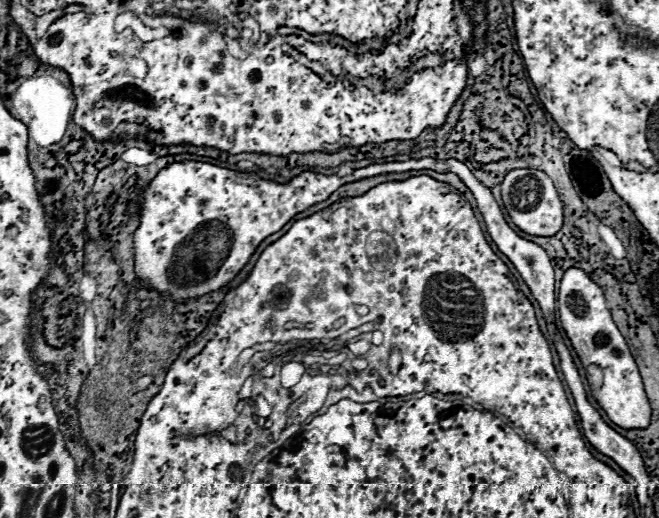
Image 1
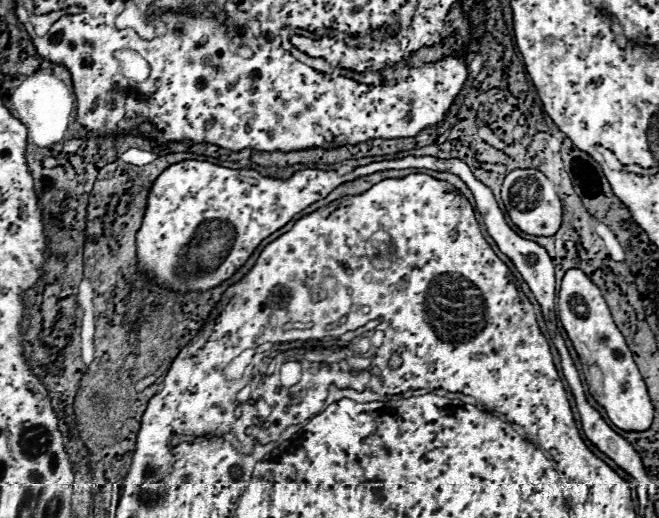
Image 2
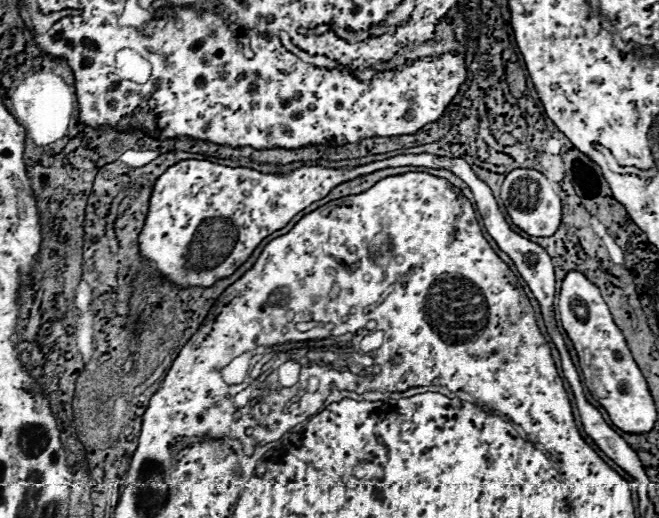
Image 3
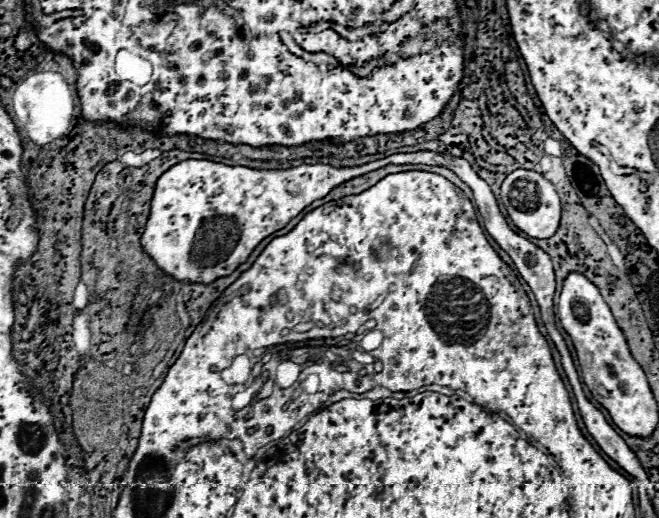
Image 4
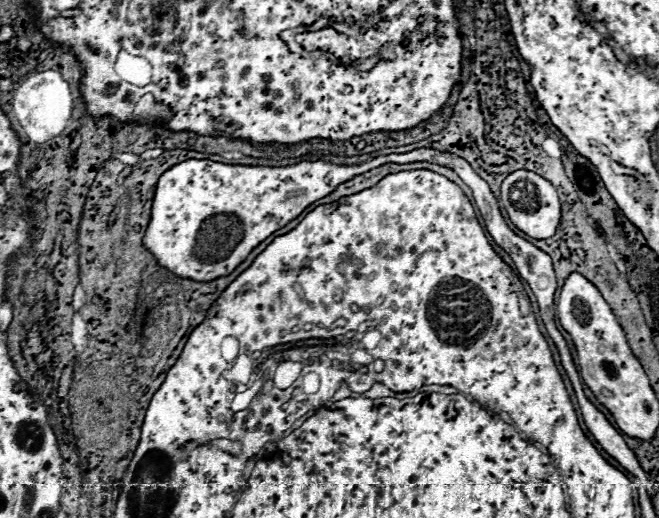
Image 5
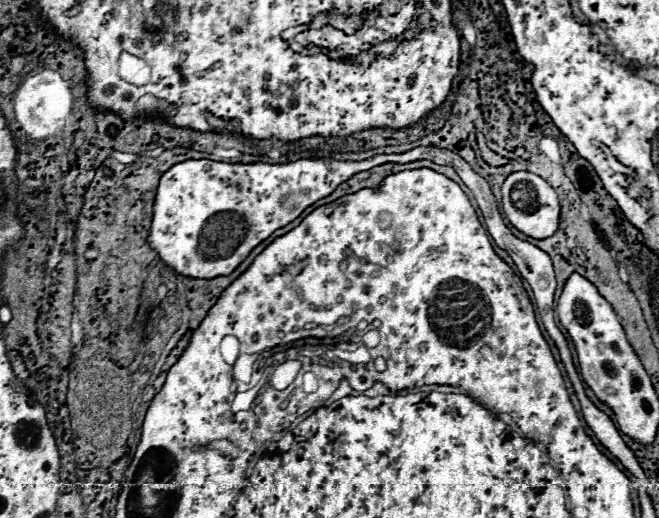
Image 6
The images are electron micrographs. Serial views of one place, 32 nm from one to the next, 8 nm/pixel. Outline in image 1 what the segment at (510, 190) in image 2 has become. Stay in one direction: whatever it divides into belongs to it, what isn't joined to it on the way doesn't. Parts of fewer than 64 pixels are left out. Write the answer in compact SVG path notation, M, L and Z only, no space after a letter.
M532 168L510 170L502 182L502 202L512 218L512 222L526 234L532 236L554 236L562 228L562 202L552 180Z

